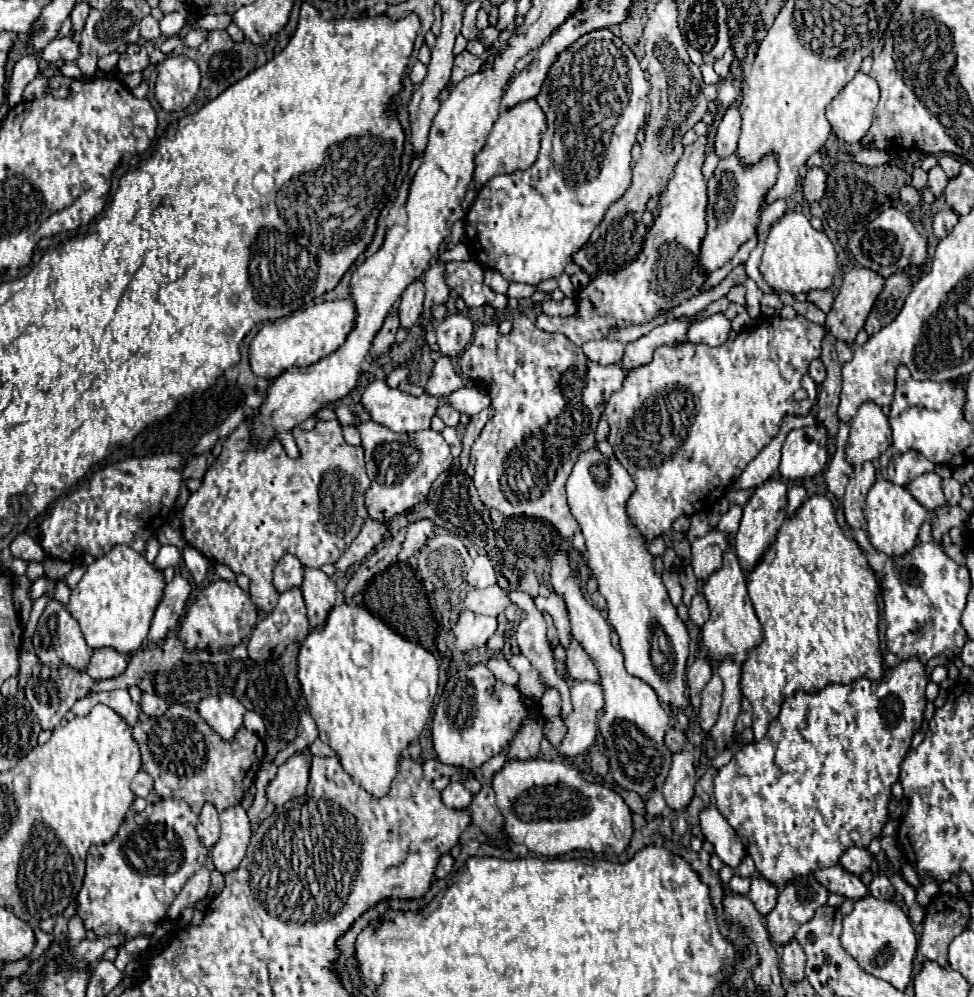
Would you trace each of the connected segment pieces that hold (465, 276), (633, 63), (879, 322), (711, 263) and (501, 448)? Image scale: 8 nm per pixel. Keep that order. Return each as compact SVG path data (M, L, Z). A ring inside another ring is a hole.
M473 260L469 262L447 262L445 264L445 280L451 290L455 290L469 308L477 308L483 304L493 306L495 310L503 310L507 306L507 296L493 292L483 276L483 272Z
M595 30L581 36L573 46L569 46L551 66L545 84L537 96L537 102L545 116L555 124L555 140L551 158L555 162L557 176L543 176L543 170L537 170L537 178L529 184L529 172L511 172L493 176L477 194L475 208L471 206L465 220L465 236L467 248L475 252L475 260L487 268L495 268L509 282L523 284L539 284L549 278L557 278L563 274L567 262L571 262L573 254L587 244L591 232L601 224L607 208L627 192L631 186L631 148L635 146L637 132L647 122L647 96L649 82L645 80L643 70L639 68L639 60L631 52L627 44L611 30ZM473 210L475 210L475 238L471 236L473 226Z
M893 274L885 280L885 288L879 294L871 314L867 316L865 330L867 334L879 332L883 326L893 322L893 318L899 314L903 308L903 302L907 294L911 292L911 280L905 274Z
M737 154L721 158L713 178L709 180L709 206L707 206L707 236L701 244L701 268L711 274L713 270L727 264L743 242L755 236L761 204L767 192L773 188L779 166L777 156L767 154L755 164L743 164Z
M529 318L513 320L513 330L507 336L499 334L497 324L479 326L477 332L473 334L473 342L459 356L459 366L469 378L485 382L485 390L489 392L491 406L495 410L493 418L485 424L479 438L471 446L471 464L475 468L473 484L477 486L479 498L485 504L485 508L487 510L495 508L503 516L523 516L525 514L529 518L547 520L557 528L557 532L563 538L573 538L579 524L569 512L567 496L565 496L565 482L571 474L571 468L577 456L595 446L595 426L605 406L603 390L605 394L619 390L627 370L647 364L653 358L653 350L657 346L685 342L687 328L689 328L687 318L657 326L647 336L635 342L629 342L625 356L619 364L599 366L587 360L583 350L575 346L567 336L557 334L557 332L555 334L543 332L535 328L535 324Z

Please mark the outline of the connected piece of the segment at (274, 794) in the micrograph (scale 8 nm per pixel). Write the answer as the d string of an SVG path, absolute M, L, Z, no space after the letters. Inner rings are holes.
M293 754L279 766L277 776L267 788L267 798L273 804L285 804L303 796L309 780L309 758L305 754Z

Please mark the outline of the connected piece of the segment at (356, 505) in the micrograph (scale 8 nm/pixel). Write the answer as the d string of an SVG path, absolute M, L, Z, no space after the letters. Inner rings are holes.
M321 420L313 430L295 428L293 434L299 446L299 458L289 458L275 440L267 448L255 450L249 438L249 422L241 422L223 440L221 456L207 470L201 488L187 500L181 518L185 542L207 558L211 554L215 562L229 566L235 574L245 574L251 580L251 598L265 614L269 614L278 602L279 593L271 584L271 574L283 554L293 554L301 564L313 568L333 564L333 560L357 538L369 518L363 496L371 486L371 480L367 478L364 451L361 446L345 442L339 420Z

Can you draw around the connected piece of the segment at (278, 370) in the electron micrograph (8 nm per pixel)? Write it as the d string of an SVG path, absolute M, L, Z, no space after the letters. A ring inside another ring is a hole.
M345 298L313 304L301 312L293 312L291 316L279 318L275 322L265 322L249 346L251 368L257 376L277 378L287 368L315 364L321 358L333 354L345 342L349 332L355 328L355 320L355 302Z

